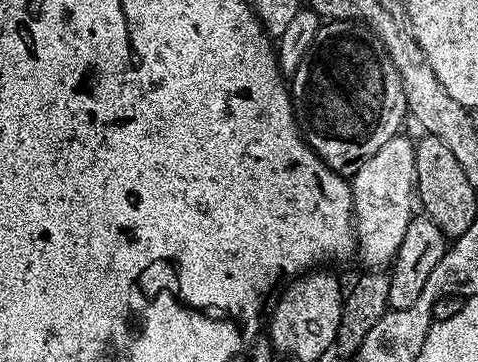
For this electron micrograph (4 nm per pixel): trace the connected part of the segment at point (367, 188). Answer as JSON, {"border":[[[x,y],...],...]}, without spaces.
{"border":[[[405,135],[388,139],[376,155],[359,165],[352,175],[350,193],[354,196],[354,240],[357,260],[366,264],[367,270],[385,270],[404,243],[404,231],[416,216],[416,155],[415,142]]]}

